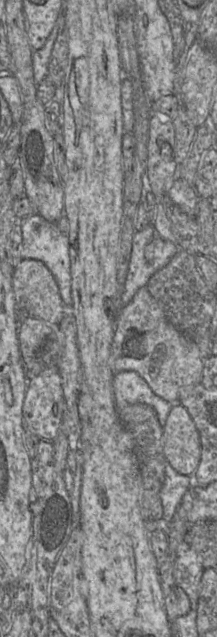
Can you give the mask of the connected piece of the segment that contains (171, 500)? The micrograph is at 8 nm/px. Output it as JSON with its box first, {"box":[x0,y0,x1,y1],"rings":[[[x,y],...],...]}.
{"box":[159,460,193,522],"rings":[[[166,460],[165,478],[159,491],[165,520],[169,522],[173,520],[183,496],[193,484],[193,476],[180,474]]]}

